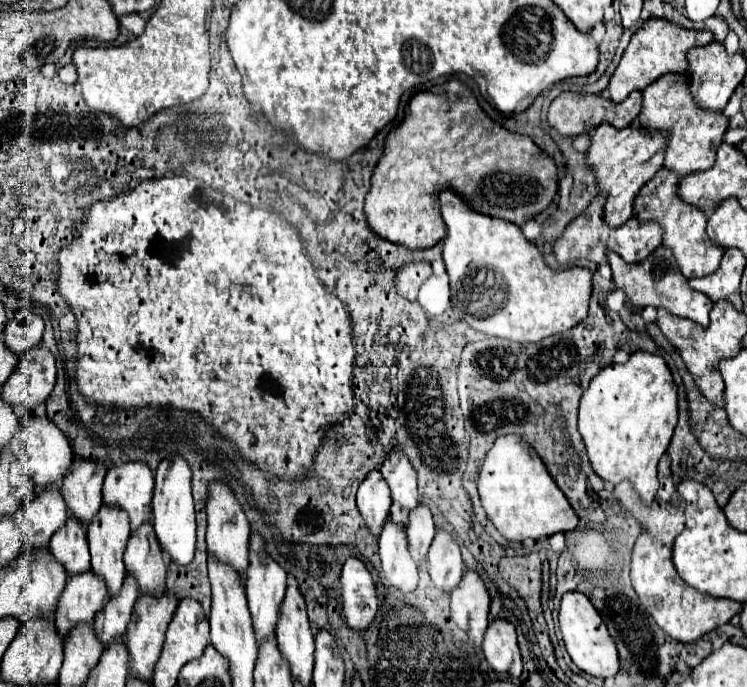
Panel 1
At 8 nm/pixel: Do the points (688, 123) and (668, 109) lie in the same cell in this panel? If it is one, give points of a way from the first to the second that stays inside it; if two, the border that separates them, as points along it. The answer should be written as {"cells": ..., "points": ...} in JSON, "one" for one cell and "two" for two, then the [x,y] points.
{"cells":"one","points":[[682,113]]}

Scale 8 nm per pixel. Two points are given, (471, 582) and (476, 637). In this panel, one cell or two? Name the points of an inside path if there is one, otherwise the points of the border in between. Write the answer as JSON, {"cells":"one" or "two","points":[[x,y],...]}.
{"cells":"one","points":[[479,616]]}

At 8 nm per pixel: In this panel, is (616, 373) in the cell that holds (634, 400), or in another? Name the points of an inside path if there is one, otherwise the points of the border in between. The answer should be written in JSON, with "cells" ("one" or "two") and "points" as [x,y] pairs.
{"cells":"one","points":[[634,396]]}

